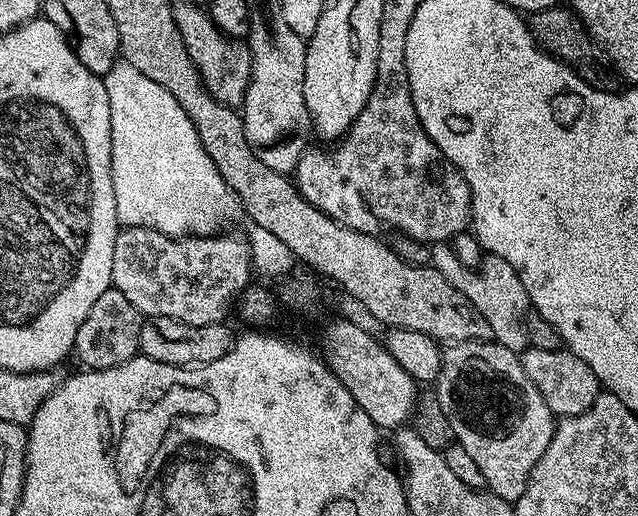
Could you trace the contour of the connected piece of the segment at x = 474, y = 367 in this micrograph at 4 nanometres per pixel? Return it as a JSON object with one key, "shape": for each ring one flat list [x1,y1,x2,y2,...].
{"shape":[[490,340,451,343,442,353,436,387,436,403,440,410,444,410,444,418,448,418,453,439,464,446,472,462,480,466,480,474,484,474,486,479,486,488,505,500,518,500,526,489,526,481,530,479,536,462,547,449,556,423,554,413,548,410,548,402,544,402,540,390,532,386,528,374,524,374,519,353]]}

